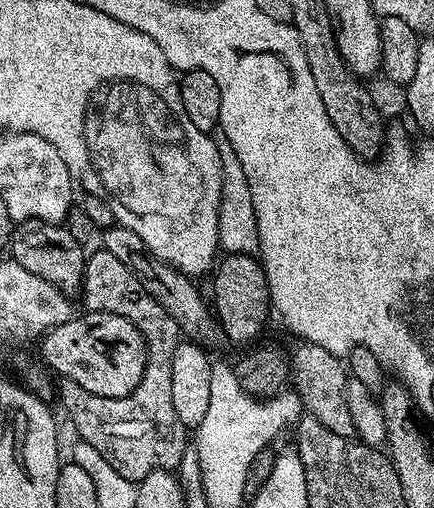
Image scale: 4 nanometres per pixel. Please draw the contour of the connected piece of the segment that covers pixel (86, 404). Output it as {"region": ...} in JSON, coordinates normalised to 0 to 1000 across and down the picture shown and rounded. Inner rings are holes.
{"region":[[[240,488],[226,490],[200,506],[200,522],[191,528],[191,585],[189,606],[221,616],[258,616],[297,628],[339,667],[339,728],[316,754],[316,762],[293,781],[235,781],[196,770],[196,762],[177,762],[177,754],[145,746],[136,758],[136,789],[150,811],[164,819],[164,837],[175,844],[180,866],[205,872],[233,888],[247,906],[276,935],[288,935],[293,947],[325,949],[334,935],[364,923],[387,927],[410,925],[419,900],[435,884],[433,839],[408,825],[408,809],[399,809],[399,691],[408,691],[417,669],[410,638],[392,624],[387,612],[334,573],[309,533],[272,506],[256,502]]]}

